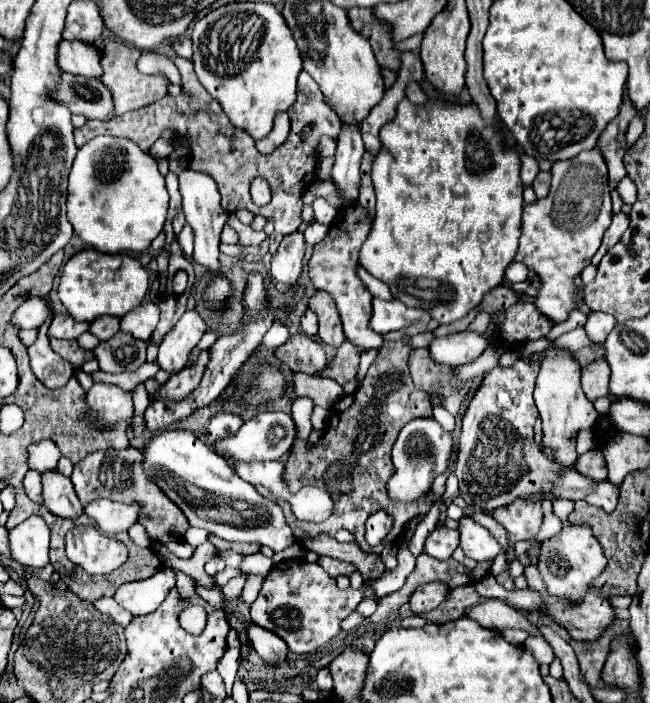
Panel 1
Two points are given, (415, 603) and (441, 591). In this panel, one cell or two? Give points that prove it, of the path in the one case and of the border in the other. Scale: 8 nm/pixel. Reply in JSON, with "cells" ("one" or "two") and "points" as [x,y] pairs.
{"cells":"one","points":[[416,601]]}

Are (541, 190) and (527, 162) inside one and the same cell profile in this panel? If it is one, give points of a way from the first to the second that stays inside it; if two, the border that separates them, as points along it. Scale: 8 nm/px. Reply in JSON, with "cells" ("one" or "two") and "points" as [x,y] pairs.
{"cells":"two","points":[[532,186],[534,179],[538,176],[538,173],[541,170]]}

